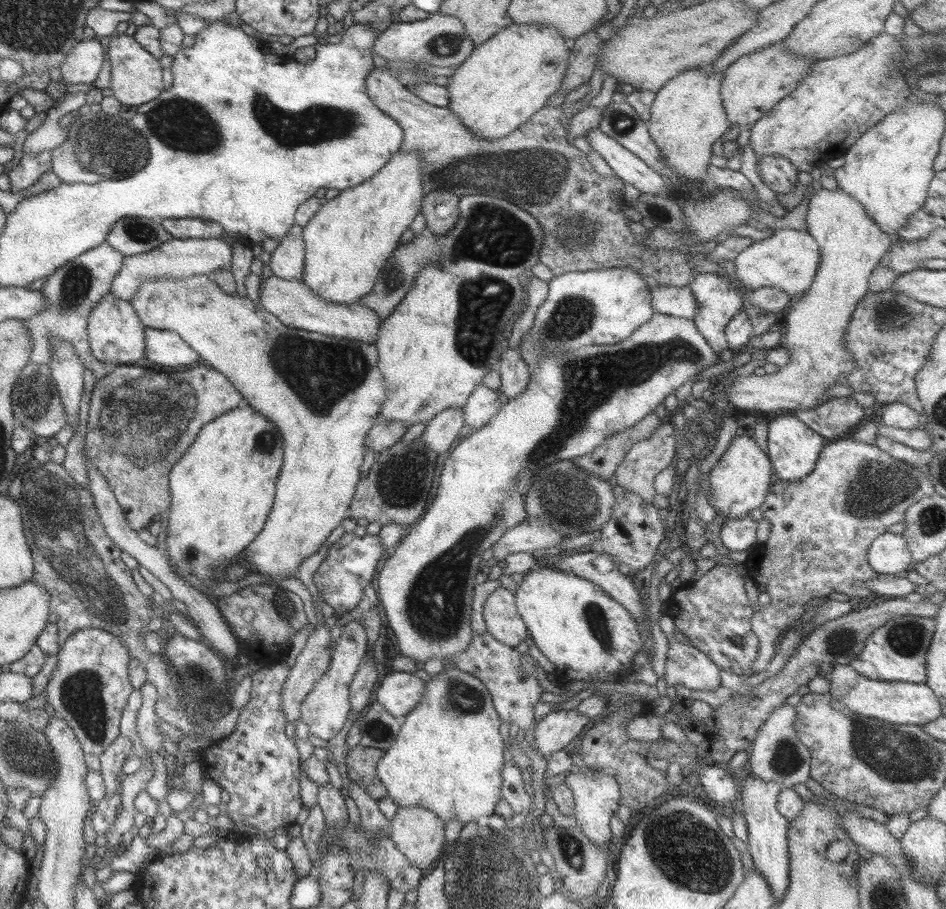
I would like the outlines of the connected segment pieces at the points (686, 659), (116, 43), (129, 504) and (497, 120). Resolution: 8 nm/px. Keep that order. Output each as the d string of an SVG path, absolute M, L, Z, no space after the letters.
M664 605L657 622L667 640L664 663L664 681L669 690L675 684L689 690L715 690L719 682L719 668L695 647L677 642L672 636L673 620L666 614Z
M151 26L137 27L132 36L112 35L104 40L106 60L111 65L112 97L125 106L136 106L159 96L164 90L161 67L158 59L162 56L158 31Z
M195 364L191 370L187 368L175 368L175 372L149 372L145 368L137 368L137 366L117 365L113 370L105 373L103 378L96 379L95 386L91 389L89 395L89 410L86 421L86 433L83 442L84 456L93 464L93 468L97 470L97 475L106 482L108 490L111 492L112 498L120 507L126 524L135 532L145 529L148 523L152 522L152 517L158 517L166 512L170 504L170 491L168 490L168 472L176 460L187 450L195 435L204 424L211 422L215 417L243 404L242 396L233 388L233 385L227 380L226 376L219 374L216 370L205 368L203 365Z
M512 23L485 42L475 45L467 59L448 77L449 84L445 89L449 93L449 102L446 107L459 117L461 124L465 125L466 130L476 138L484 140L502 138L515 131L519 125L527 122L534 112L544 107L547 98L559 89L568 59L569 48L555 28Z

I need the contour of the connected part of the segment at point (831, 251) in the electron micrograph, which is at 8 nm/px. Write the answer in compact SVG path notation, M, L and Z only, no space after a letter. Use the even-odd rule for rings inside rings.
M817 186L808 199L805 226L817 243L819 264L809 289L785 314L779 345L788 351L788 362L770 375L737 375L727 391L722 389L724 378L716 382L718 397L727 400L731 407L759 416L773 411L793 413L815 409L828 400L825 391L838 384L839 376L845 378L851 369L855 369L853 358L843 346L843 331L855 303L866 294L871 270L893 242L865 213L859 201L843 189L827 190Z

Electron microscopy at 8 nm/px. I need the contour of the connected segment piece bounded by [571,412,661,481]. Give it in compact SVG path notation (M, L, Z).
M654 412L649 413L633 426L607 437L593 451L582 457L575 457L571 463L590 476L607 481L615 472L617 465L624 460L631 445L649 437L651 431L660 423Z

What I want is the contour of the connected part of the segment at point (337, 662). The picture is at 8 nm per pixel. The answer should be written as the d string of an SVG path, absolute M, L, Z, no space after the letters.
M347 622L342 629L341 635L333 643L334 650L332 656L329 657L327 671L323 673L323 677L317 683L313 683L313 687L307 691L307 695L299 704L299 720L307 726L309 734L327 742L341 730L347 718L350 710L349 683L365 655L365 648L367 648L365 628L362 628L360 622Z

